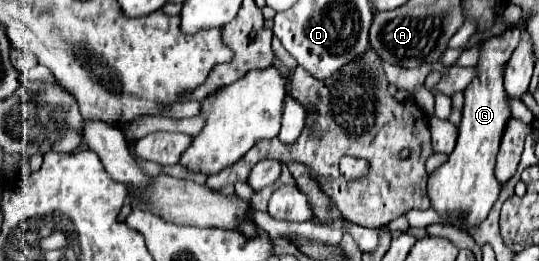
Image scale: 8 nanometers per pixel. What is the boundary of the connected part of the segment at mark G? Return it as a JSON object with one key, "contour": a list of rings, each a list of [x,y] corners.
{"contour":[[[520,27],[506,31],[500,37],[492,37],[484,41],[480,47],[478,59],[478,73],[472,83],[464,89],[464,107],[462,107],[462,121],[458,127],[458,143],[448,161],[438,167],[428,179],[428,195],[432,207],[444,215],[448,211],[460,209],[466,211],[466,219],[462,221],[460,229],[468,225],[476,225],[486,219],[488,211],[498,199],[500,183],[494,181],[494,165],[500,147],[502,133],[506,129],[506,121],[512,119],[508,107],[508,93],[504,89],[504,65],[508,63],[510,55],[514,53],[520,39]]]}

